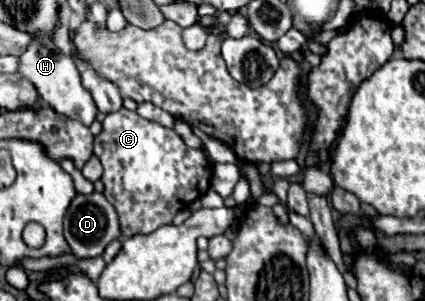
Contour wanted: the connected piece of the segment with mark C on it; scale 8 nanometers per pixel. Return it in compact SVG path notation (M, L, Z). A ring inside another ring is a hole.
M124 107L120 111L108 113L106 119L102 121L102 133L94 139L94 155L100 159L104 167L102 175L104 197L114 205L120 217L120 231L122 231L120 239L146 235L162 225L170 225L178 211L186 209L192 201L202 197L210 187L212 169L202 149L186 147L174 129L144 119L136 111L128 111Z

